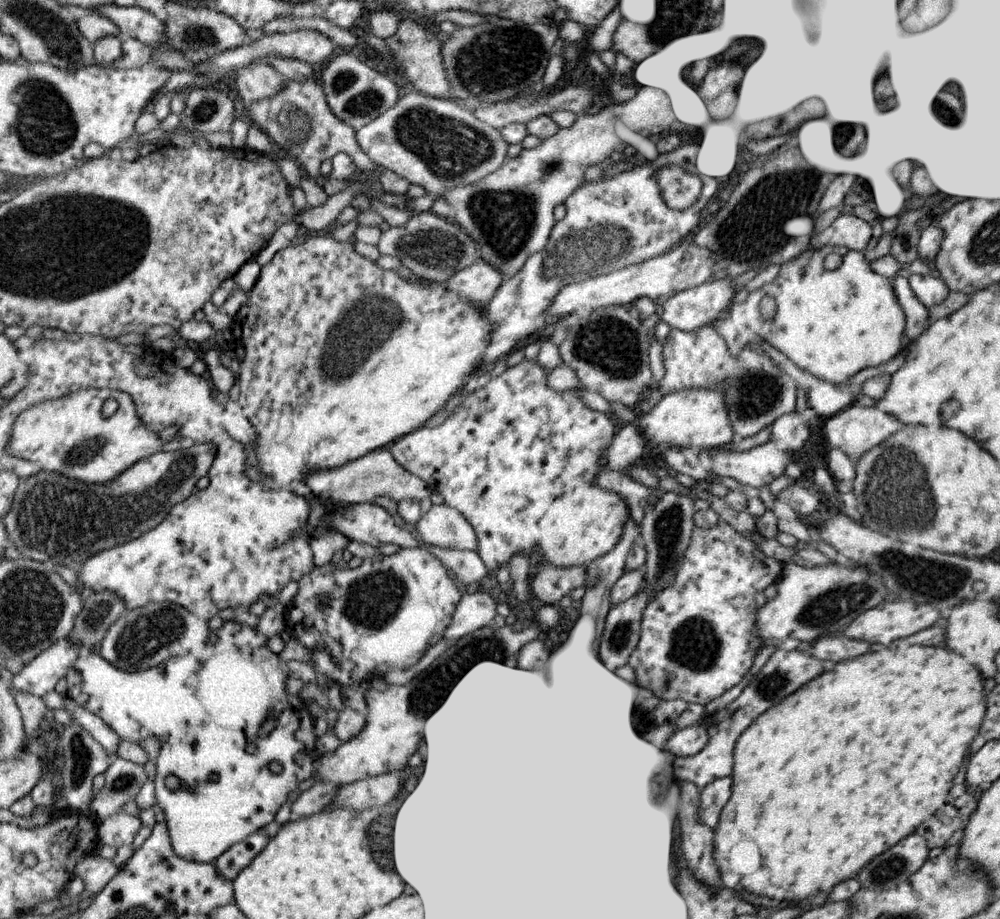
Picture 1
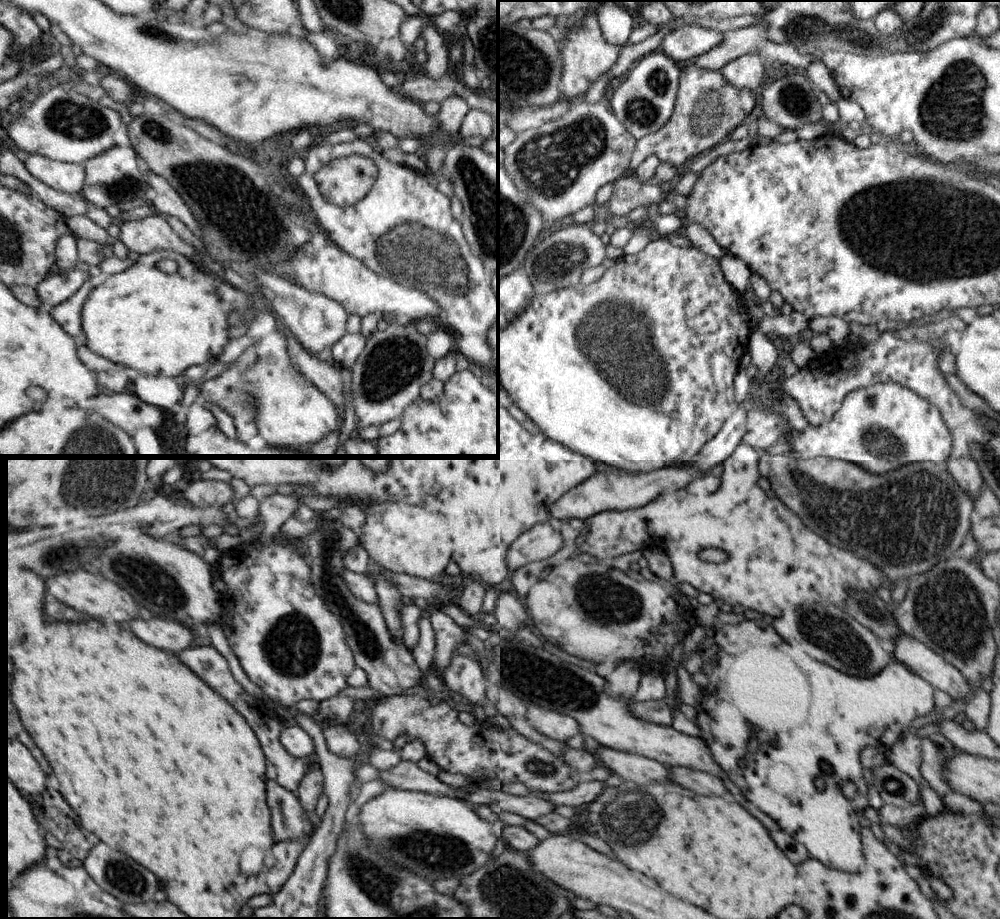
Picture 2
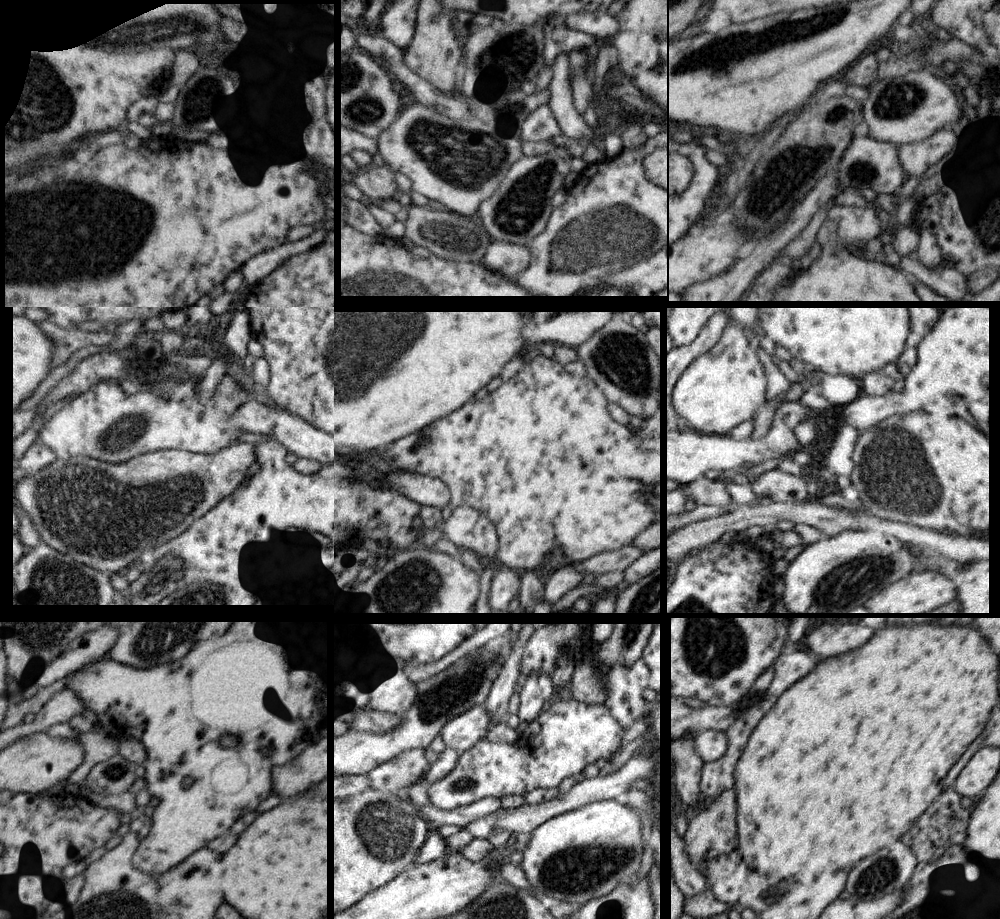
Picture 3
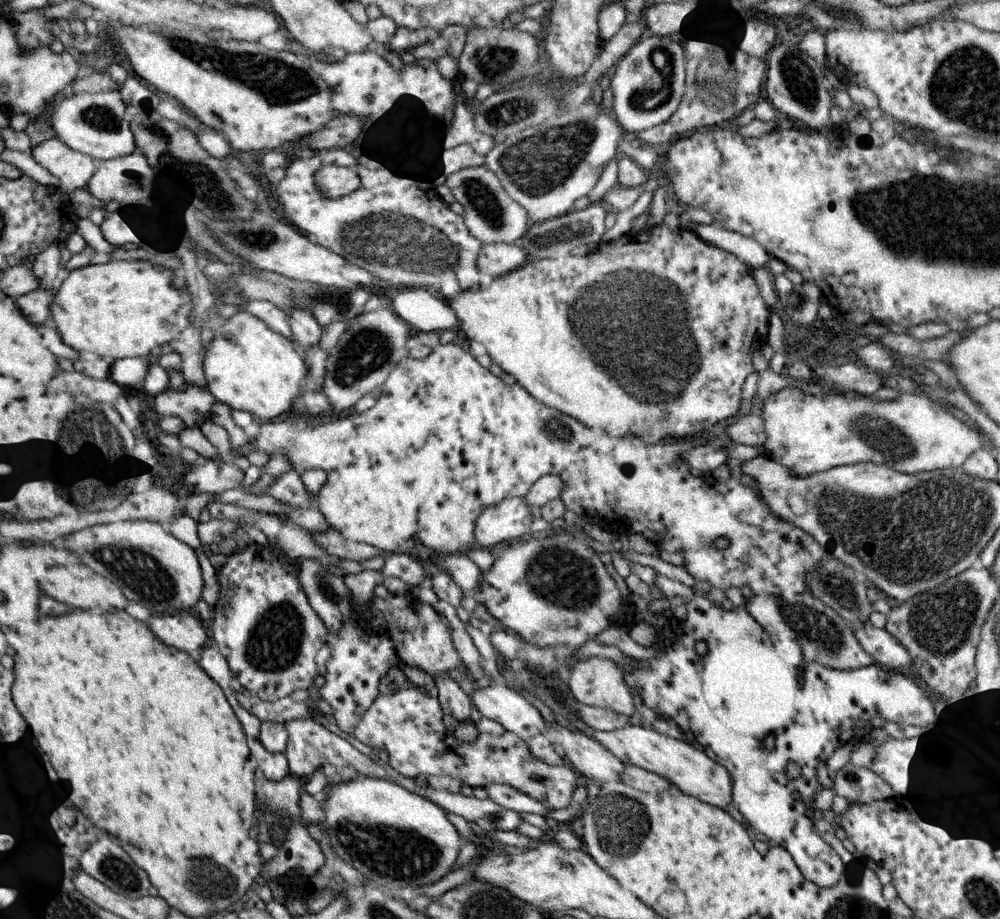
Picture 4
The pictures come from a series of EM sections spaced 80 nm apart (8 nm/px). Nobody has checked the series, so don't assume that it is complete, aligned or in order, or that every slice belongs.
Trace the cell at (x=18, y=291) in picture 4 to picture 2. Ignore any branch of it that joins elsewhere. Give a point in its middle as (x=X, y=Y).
(x=56, y=290)

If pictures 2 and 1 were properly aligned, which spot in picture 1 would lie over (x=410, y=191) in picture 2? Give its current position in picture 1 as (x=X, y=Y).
(x=610, y=190)

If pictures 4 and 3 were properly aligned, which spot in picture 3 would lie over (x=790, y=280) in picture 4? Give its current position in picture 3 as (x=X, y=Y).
(x=220, y=286)

